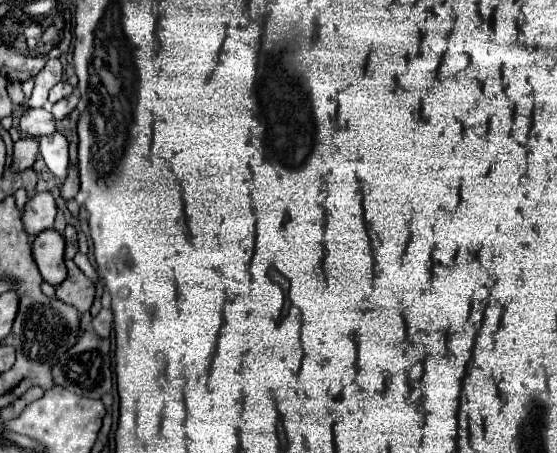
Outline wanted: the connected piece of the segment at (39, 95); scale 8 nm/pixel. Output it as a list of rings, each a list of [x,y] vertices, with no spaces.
[[[51,58],[47,60],[45,68],[37,74],[35,78],[35,88],[33,88],[33,94],[31,98],[27,100],[27,104],[31,108],[41,108],[45,102],[47,102],[47,94],[49,90],[61,80],[61,74],[63,74],[63,66],[57,58]]]

